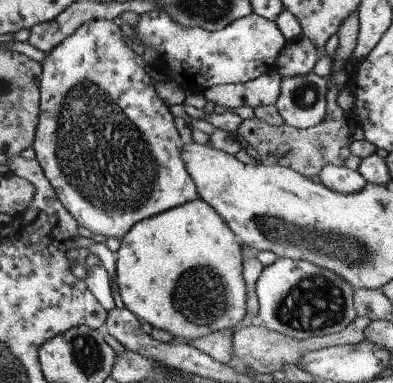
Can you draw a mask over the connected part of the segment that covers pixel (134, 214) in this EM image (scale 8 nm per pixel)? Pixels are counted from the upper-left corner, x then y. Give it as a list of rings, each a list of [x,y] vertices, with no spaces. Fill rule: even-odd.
[[[90,20],[83,23],[69,37],[65,37],[59,45],[55,45],[41,62],[41,76],[39,83],[39,114],[37,115],[37,126],[35,127],[34,139],[31,148],[35,152],[35,162],[41,167],[44,177],[49,181],[55,196],[61,206],[75,222],[96,235],[120,239],[129,229],[143,219],[158,215],[159,213],[179,207],[187,201],[200,199],[197,189],[189,173],[185,171],[185,165],[181,161],[181,147],[183,142],[175,128],[174,117],[169,113],[168,106],[155,93],[155,81],[144,71],[144,63],[140,56],[140,50],[131,46],[122,34],[120,27],[112,20]]]

